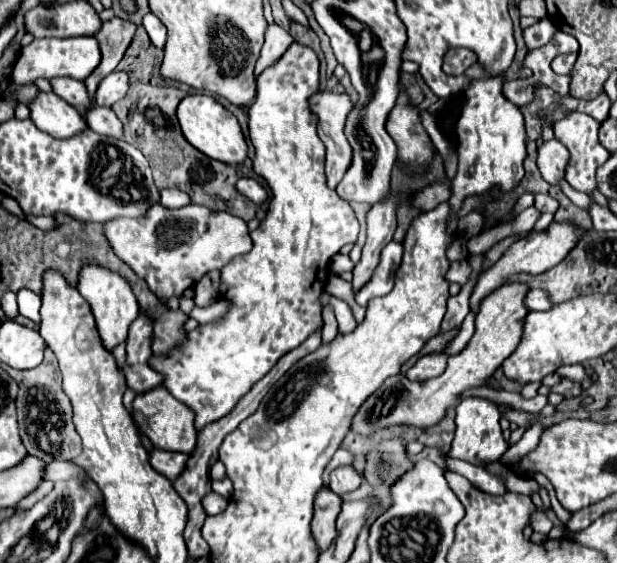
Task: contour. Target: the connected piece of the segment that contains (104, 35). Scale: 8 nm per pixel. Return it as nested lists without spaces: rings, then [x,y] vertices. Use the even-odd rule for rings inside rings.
[[[112,17],[110,21],[104,21],[102,29],[96,35],[96,39],[100,43],[100,51],[102,51],[102,61],[96,67],[96,71],[84,81],[86,87],[88,87],[88,93],[92,97],[94,97],[96,89],[98,89],[98,83],[106,75],[110,75],[116,69],[116,65],[120,63],[120,59],[124,57],[136,29],[138,29],[136,23],[124,21],[120,17]]]

